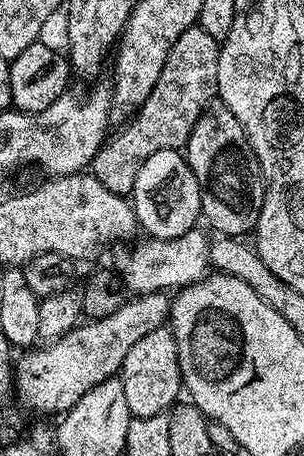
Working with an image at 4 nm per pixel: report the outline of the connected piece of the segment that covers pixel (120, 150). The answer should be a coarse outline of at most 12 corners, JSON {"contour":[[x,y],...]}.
{"contour":[[219,41],[171,45],[151,97],[91,164],[132,196],[151,153],[184,148],[217,95]]}

